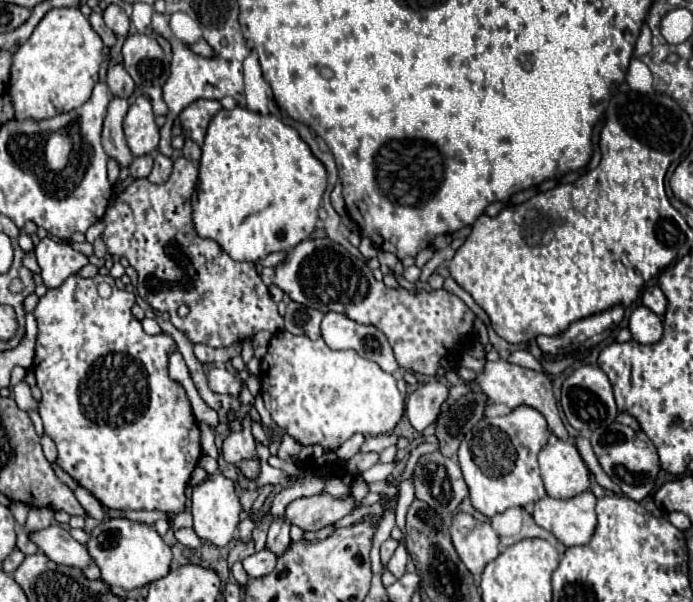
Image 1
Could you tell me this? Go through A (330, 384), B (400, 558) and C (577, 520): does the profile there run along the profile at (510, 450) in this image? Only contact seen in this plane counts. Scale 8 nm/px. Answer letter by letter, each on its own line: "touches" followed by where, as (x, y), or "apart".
A: apart
B: apart
C: touches (538, 501)

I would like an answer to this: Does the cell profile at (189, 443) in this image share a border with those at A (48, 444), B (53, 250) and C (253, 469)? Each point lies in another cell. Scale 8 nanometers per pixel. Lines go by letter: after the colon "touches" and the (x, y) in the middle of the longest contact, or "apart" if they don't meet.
A: touches (55, 446)
B: touches (62, 283)
C: apart

